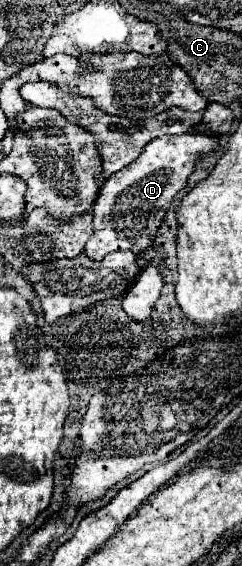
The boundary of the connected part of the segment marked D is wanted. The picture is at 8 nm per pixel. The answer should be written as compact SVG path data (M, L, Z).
M164 134L152 140L132 164L114 172L104 182L94 206L94 234L88 240L84 254L100 262L106 254L116 250L132 250L136 254L146 250L152 244L166 210L180 190L184 190L186 178L194 170L194 162L214 150L216 144L218 140L214 134Z

